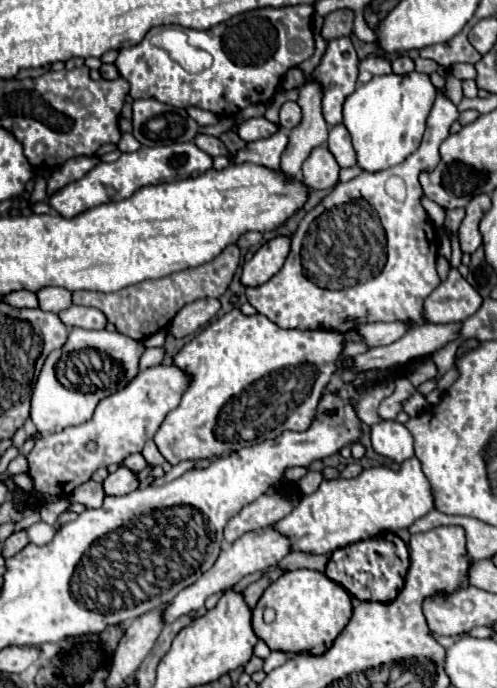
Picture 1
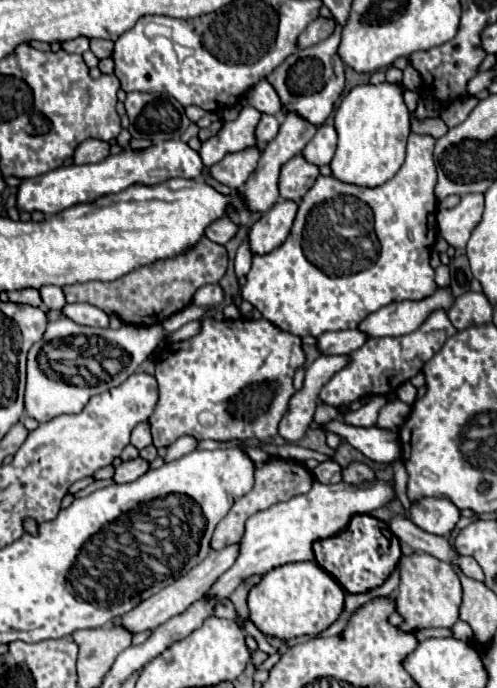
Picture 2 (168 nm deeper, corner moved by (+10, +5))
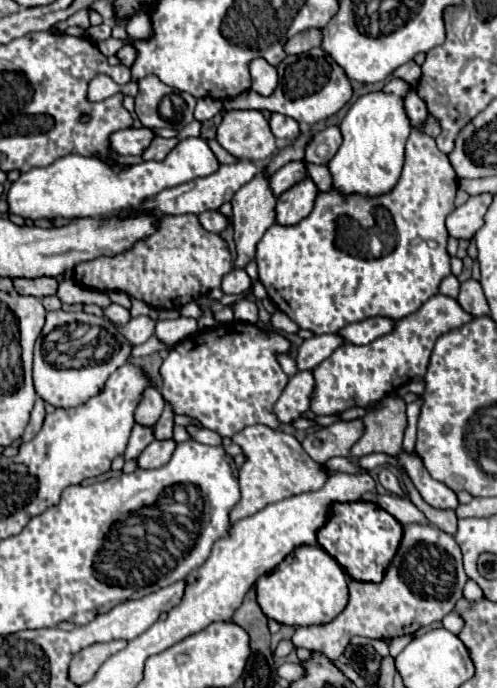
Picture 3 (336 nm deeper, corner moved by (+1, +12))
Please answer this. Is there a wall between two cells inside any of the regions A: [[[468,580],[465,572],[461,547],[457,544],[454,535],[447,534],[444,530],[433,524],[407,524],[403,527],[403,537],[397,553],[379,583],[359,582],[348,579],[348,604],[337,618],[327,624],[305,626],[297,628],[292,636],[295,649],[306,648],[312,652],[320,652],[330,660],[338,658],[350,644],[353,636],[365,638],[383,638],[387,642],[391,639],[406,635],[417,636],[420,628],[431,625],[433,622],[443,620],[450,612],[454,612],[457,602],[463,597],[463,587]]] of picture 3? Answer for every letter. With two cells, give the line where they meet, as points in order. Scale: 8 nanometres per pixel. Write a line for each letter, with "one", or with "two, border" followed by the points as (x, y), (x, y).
A: one

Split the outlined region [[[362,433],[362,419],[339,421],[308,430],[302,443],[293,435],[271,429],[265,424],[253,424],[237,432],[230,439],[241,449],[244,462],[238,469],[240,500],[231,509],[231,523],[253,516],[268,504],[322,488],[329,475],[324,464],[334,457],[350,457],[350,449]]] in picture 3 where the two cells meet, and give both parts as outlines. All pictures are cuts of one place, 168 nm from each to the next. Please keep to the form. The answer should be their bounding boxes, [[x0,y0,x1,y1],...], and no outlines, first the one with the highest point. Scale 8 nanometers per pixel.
[[302,419,363,466],[230,424,329,523]]

